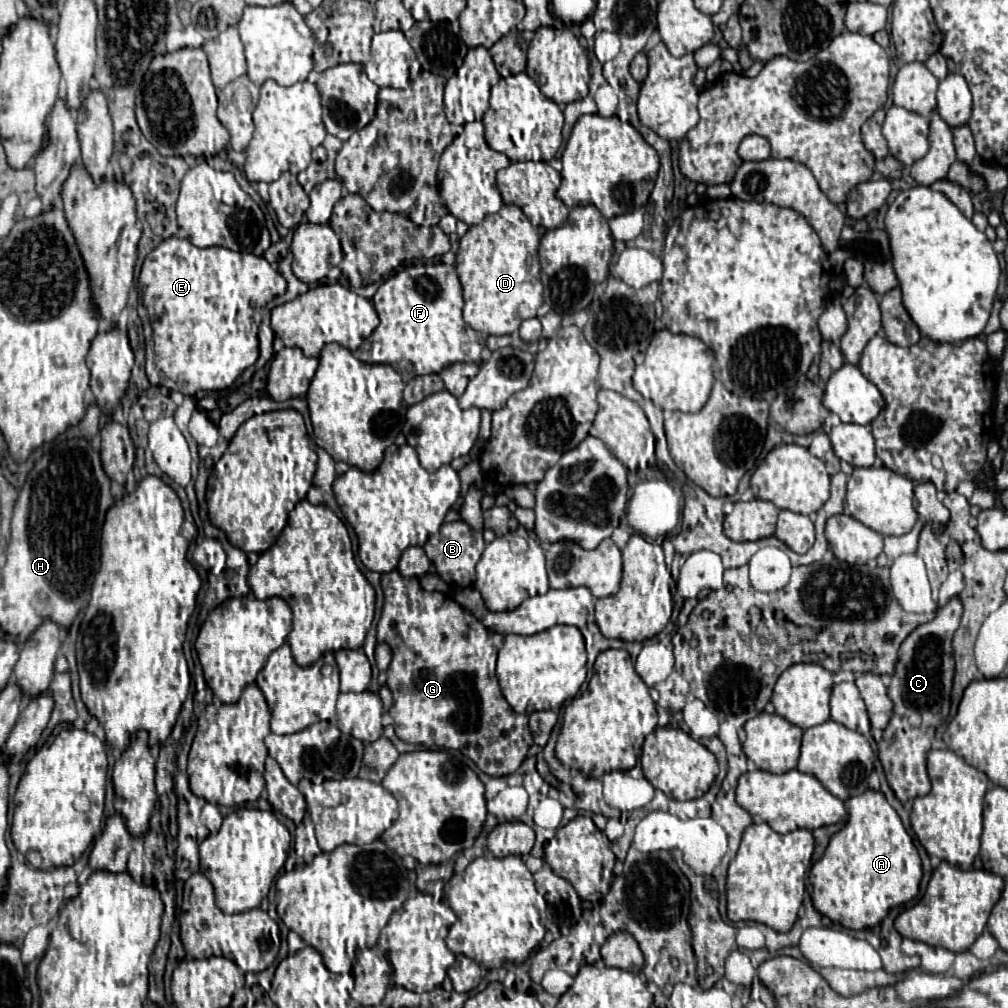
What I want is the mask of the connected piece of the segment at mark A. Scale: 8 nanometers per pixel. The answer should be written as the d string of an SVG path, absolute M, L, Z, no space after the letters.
M867 789L863 795L851 797L843 801L849 811L849 819L843 825L841 831L837 831L823 857L813 863L809 871L811 881L811 899L815 909L821 915L827 915L831 921L847 927L847 929L865 929L865 927L877 927L881 919L889 913L893 905L905 905L913 901L919 893L919 881L921 881L921 857L917 847L913 845L911 835L905 831L897 811L887 803L885 795L881 791Z

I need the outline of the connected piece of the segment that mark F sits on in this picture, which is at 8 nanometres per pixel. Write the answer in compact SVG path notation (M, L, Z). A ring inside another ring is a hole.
M437 263L404 267L377 289L373 305L381 323L353 353L357 359L367 363L387 363L393 369L399 367L405 383L417 375L439 373L453 363L481 361L487 337L469 329L461 317L463 293L453 265Z

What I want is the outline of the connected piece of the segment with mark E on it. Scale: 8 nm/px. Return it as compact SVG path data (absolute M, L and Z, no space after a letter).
M169 237L161 241L147 257L139 275L139 317L145 335L145 369L153 385L195 395L197 391L227 389L259 357L255 313L273 297L283 295L285 279L263 257L235 253L225 247L199 249L189 239Z

